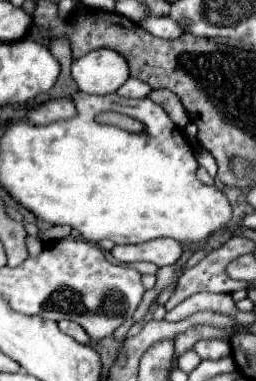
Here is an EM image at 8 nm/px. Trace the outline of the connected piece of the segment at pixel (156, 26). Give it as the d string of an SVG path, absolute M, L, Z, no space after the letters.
M145 18L143 22L137 22L137 26L141 26L149 34L159 36L163 40L175 40L183 34L183 28L171 22L171 18Z

